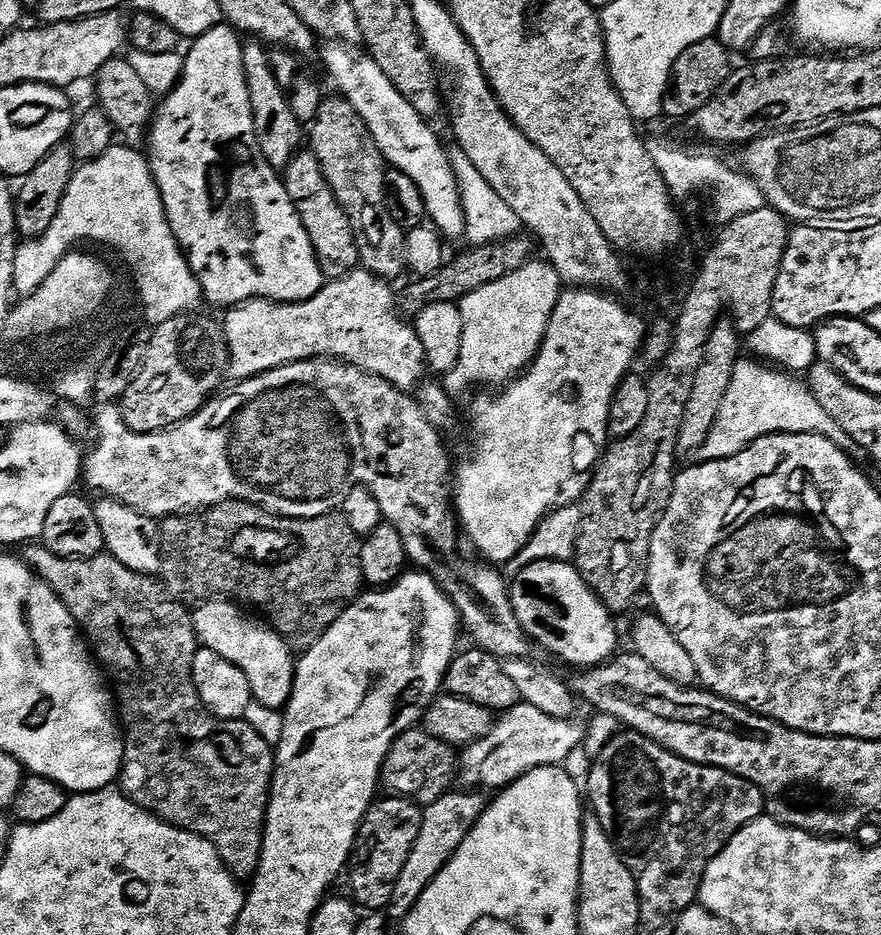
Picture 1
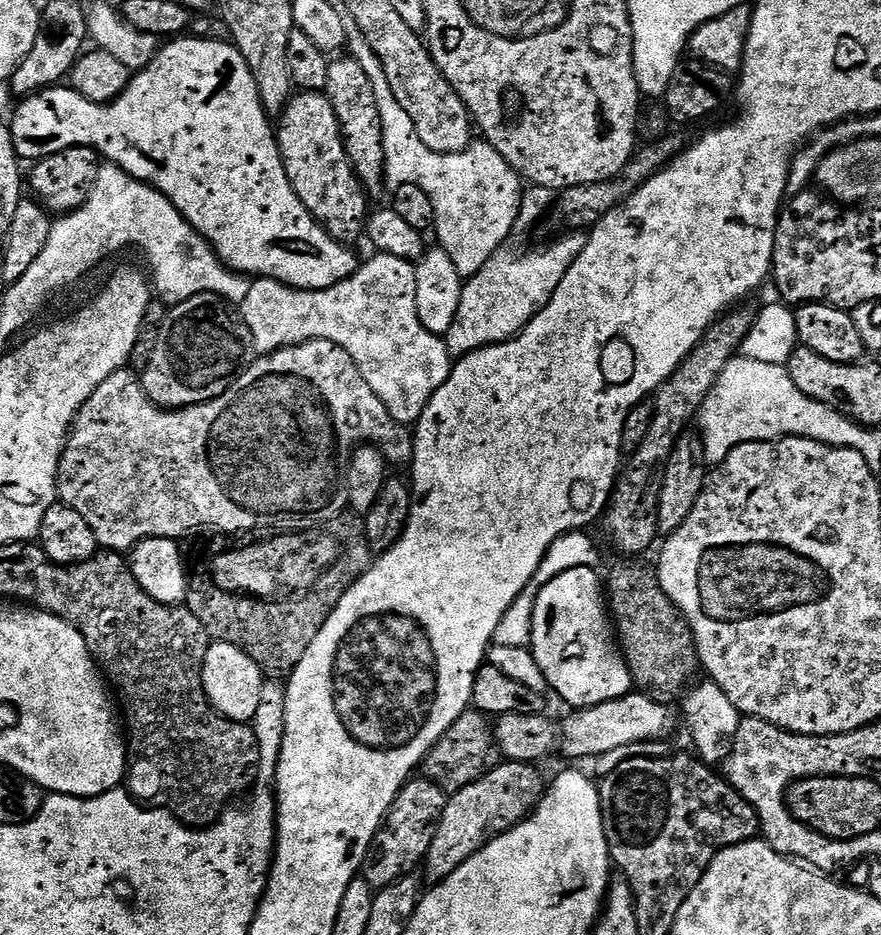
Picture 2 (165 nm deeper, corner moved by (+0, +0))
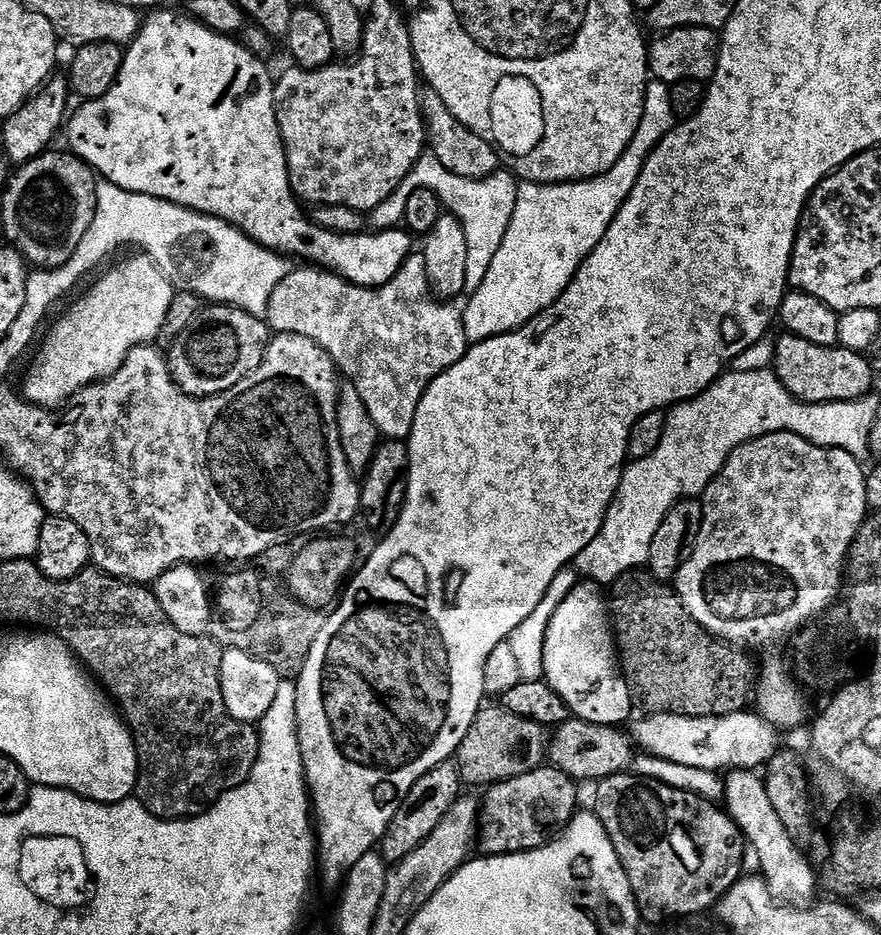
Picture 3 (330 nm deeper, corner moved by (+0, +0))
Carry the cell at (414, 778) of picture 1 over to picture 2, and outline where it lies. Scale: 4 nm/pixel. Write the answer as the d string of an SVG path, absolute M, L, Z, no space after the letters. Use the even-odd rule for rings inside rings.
M469 710L461 714L458 722L438 738L436 745L428 751L428 757L422 765L423 779L434 782L445 792L451 794L462 790L462 786L470 786L470 782L478 782L482 774L490 774L502 763L500 748L496 744L493 725L485 713Z

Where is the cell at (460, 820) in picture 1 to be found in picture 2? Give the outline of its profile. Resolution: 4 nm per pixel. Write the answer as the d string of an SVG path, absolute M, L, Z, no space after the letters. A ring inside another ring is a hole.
M523 760L502 762L490 770L490 774L482 774L478 782L462 786L462 790L445 799L434 842L430 842L430 850L424 856L422 880L425 885L441 884L458 870L458 866L462 866L462 862L482 851L492 837L508 832L531 813L546 791L545 781L540 781L539 774L532 768L535 767Z

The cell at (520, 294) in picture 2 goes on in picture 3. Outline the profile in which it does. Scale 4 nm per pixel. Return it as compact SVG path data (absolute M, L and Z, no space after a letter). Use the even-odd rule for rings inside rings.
M614 162L610 171L589 180L573 180L570 184L521 183L510 230L506 230L506 238L502 238L502 246L498 246L498 254L494 254L494 262L490 262L490 270L486 270L486 278L482 278L482 286L467 297L468 305L462 308L468 341L481 344L483 340L513 332L546 311L568 289L580 263L602 242L610 222L628 201L630 190L634 190L643 169L642 162Z

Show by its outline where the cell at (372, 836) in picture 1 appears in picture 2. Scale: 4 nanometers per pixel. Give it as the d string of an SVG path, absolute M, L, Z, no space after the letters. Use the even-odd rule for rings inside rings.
M413 778L400 789L364 859L362 879L373 890L390 886L403 876L413 875L423 865L430 842L434 842L445 799L445 792L437 784L423 778Z

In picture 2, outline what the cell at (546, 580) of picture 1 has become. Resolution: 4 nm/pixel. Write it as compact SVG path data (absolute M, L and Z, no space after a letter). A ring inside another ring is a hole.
M578 566L566 570L546 586L536 596L532 614L532 638L530 647L538 666L542 666L542 674L546 678L549 689L557 692L573 709L593 708L607 700L617 700L633 691L632 675L624 661L624 653L620 651L614 639L614 628L610 623L610 613L606 607L606 588L602 576L596 568Z

